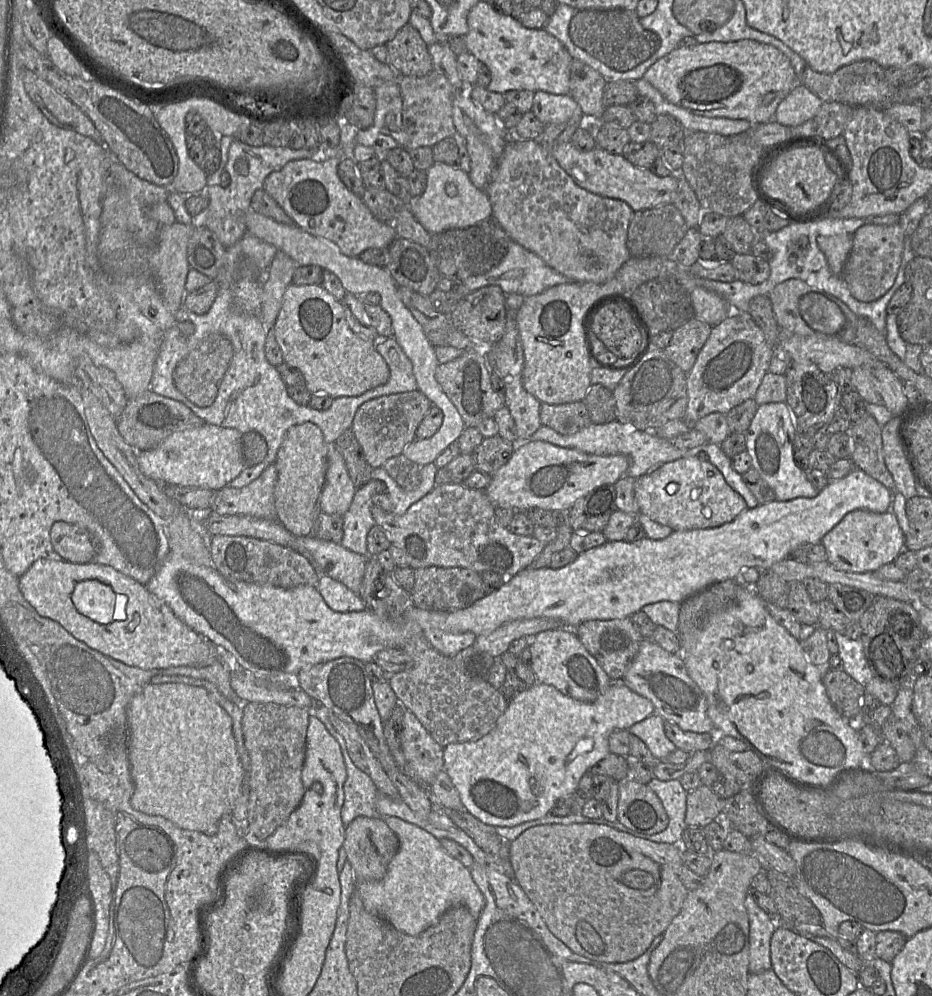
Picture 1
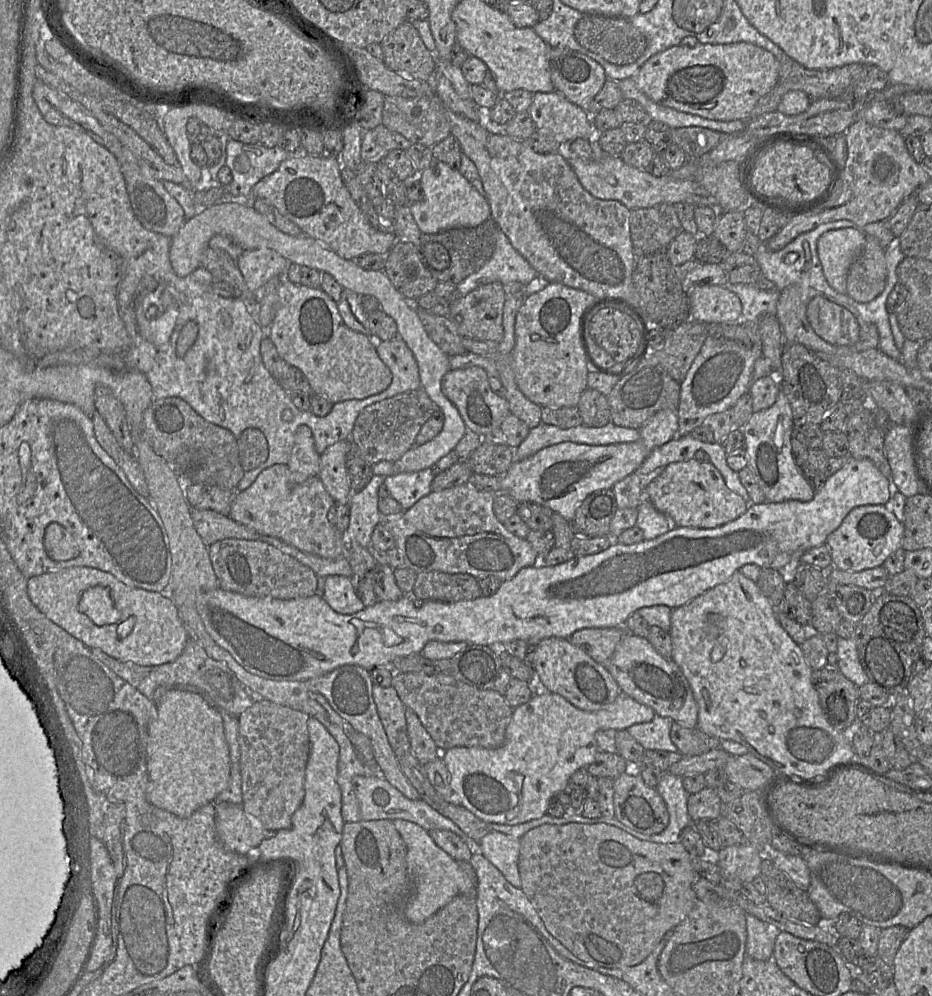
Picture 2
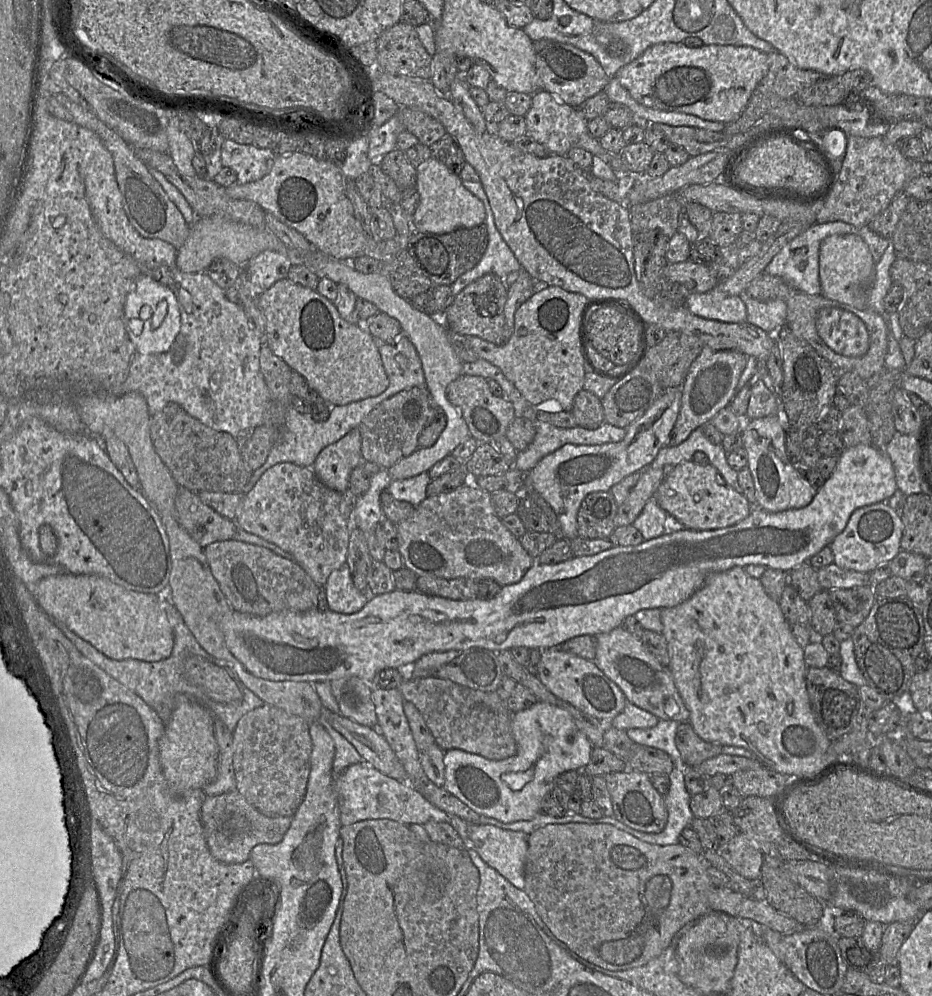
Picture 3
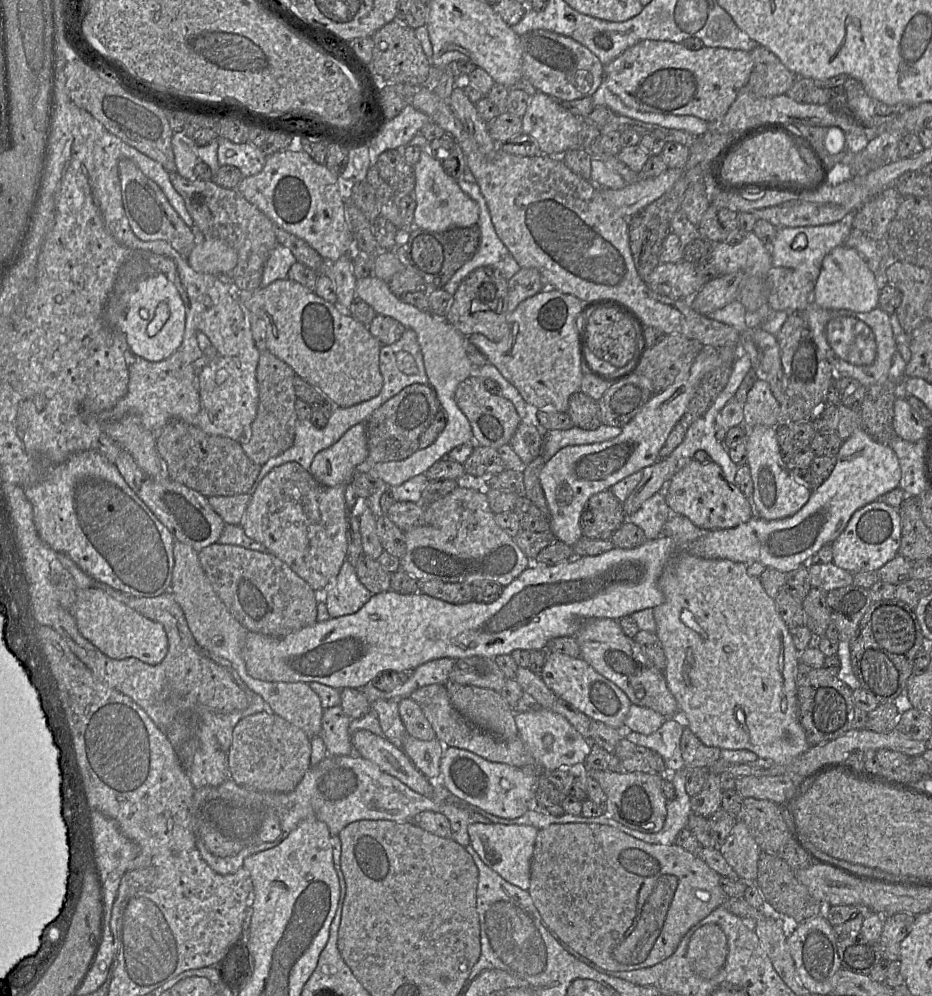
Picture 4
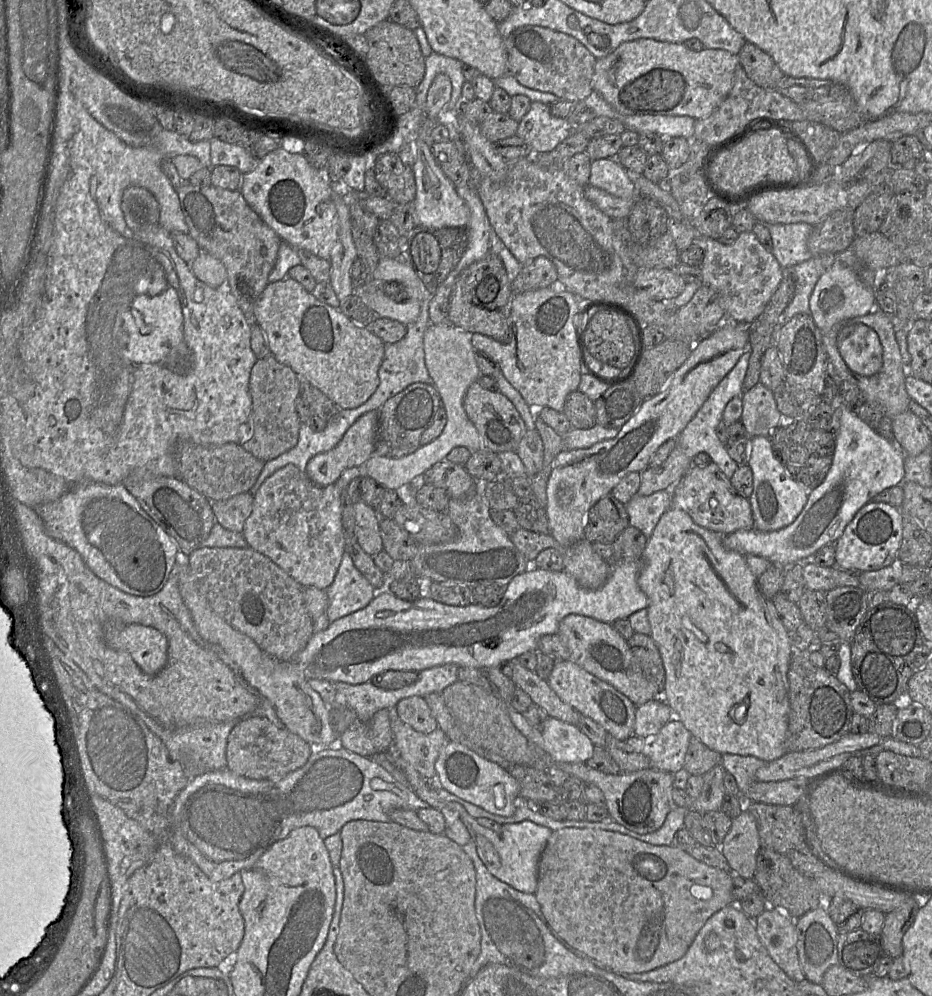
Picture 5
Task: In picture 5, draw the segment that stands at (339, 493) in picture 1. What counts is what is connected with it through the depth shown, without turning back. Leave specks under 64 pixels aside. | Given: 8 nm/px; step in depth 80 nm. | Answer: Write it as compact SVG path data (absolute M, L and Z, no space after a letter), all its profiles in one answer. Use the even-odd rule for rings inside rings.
M370 411L362 415L346 431L341 441L330 451L315 455L306 466L306 475L315 484L326 487L334 484L341 474L353 467L363 467L374 455L377 430L379 425L379 412Z

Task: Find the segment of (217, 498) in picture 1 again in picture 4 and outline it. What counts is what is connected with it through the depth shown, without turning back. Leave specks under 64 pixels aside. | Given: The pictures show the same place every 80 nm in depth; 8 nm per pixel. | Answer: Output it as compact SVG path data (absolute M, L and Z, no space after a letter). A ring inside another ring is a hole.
M298 463L282 464L262 479L251 496L240 526L246 536L262 544L267 552L286 563L313 590L323 593L337 577L347 558L347 508L344 496L347 483L350 482L327 487L315 480L311 473Z

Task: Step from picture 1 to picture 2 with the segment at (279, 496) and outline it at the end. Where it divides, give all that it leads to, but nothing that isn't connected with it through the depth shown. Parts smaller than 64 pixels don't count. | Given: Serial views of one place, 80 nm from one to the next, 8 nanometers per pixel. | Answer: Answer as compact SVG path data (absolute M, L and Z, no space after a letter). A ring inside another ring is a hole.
M306 425L297 428L287 467L290 483L298 485L309 478L318 477L321 455L316 451L311 429Z

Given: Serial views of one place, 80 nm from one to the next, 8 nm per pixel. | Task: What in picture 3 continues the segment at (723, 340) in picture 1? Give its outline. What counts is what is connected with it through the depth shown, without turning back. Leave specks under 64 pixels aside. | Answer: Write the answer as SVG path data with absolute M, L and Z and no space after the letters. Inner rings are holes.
M707 345L703 346L682 383L681 406L670 434L669 446L681 444L695 429L711 421L721 409L730 404L737 393L738 381L746 366L747 357L738 351L714 350Z

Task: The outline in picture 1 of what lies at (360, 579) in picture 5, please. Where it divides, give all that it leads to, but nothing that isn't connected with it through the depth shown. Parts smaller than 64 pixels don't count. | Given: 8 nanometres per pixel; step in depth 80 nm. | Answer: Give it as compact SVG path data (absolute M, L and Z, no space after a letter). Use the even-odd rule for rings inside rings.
M319 575L318 590L327 605L336 612L346 613L367 610L364 601L358 594L329 576Z

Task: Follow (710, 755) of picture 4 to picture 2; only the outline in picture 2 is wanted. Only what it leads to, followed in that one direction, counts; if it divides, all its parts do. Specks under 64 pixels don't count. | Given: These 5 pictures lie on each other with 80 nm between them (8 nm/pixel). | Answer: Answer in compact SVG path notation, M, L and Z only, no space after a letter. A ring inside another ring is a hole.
M673 722L670 738L683 756L696 756L720 747L721 740L698 728L685 728Z

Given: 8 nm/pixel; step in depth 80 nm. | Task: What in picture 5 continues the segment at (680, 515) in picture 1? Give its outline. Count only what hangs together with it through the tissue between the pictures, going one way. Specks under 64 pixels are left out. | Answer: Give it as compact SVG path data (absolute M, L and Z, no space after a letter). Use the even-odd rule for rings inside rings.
M712 461L707 466L692 467L671 489L672 507L686 512L699 526L705 527L721 536L738 530L754 528L751 504L734 488L729 478Z

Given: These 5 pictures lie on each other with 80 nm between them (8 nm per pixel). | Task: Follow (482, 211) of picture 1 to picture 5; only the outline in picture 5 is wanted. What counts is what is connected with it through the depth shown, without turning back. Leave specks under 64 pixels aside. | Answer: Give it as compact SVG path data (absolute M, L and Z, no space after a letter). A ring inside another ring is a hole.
M422 139L416 140L416 161L412 166L416 183L413 201L416 212L416 226L429 228L465 226L470 219L470 209L458 195L455 184L444 174L436 162L431 147Z

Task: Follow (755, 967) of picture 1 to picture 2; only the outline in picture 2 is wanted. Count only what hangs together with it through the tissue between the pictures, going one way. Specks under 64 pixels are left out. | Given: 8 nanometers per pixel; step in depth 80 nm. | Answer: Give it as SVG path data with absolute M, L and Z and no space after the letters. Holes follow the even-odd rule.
M746 914L746 927L747 955L760 961L765 961L771 958L774 952L775 938L780 930L775 926L748 914Z

